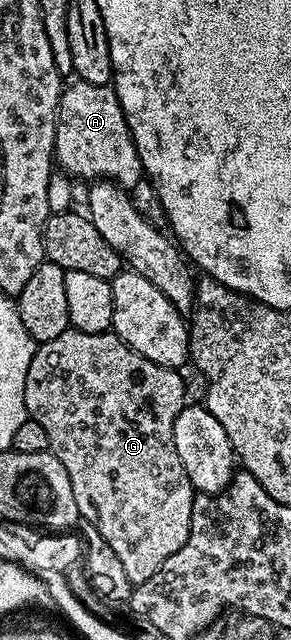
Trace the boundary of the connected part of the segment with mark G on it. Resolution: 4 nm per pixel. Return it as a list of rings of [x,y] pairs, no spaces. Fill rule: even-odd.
[[[67,330],[52,341],[39,343],[34,349],[34,357],[28,366],[28,374],[24,382],[24,402],[29,419],[35,420],[48,434],[50,443],[49,451],[68,470],[68,478],[72,482],[72,494],[76,498],[79,517],[85,523],[92,524],[97,532],[102,535],[104,542],[114,552],[118,565],[124,570],[124,574],[130,579],[131,585],[143,584],[184,542],[188,542],[188,534],[192,526],[192,506],[196,490],[180,462],[180,454],[176,454],[176,442],[174,441],[174,423],[182,408],[187,407],[186,384],[182,381],[183,373],[176,368],[165,368],[132,350],[112,330],[105,332],[80,332]]]

